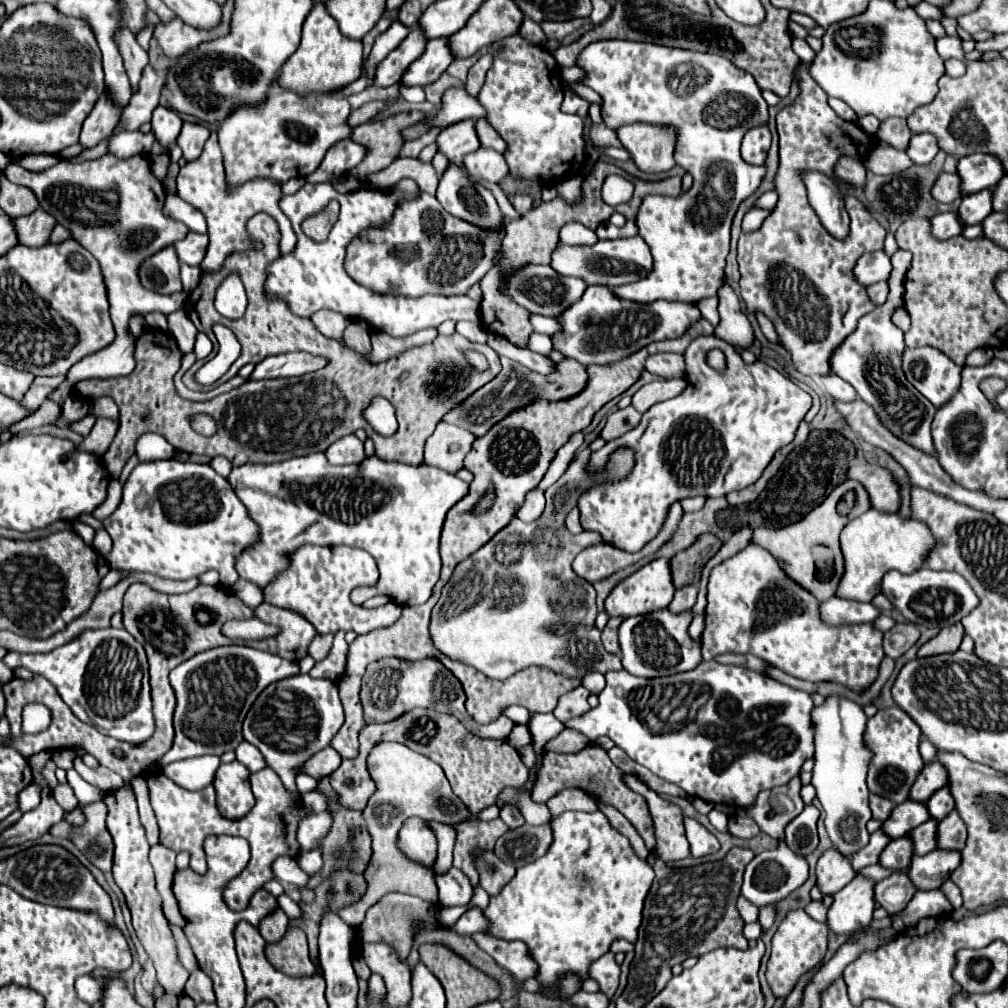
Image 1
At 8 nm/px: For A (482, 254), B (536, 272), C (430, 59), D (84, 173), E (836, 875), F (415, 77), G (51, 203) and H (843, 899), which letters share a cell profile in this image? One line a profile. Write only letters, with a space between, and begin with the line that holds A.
A
B
C F
D G
E
H

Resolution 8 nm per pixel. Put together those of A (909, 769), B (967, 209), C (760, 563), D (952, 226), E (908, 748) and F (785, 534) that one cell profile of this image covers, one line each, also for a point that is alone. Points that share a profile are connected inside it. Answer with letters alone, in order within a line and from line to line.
A E
B
C
D
F

